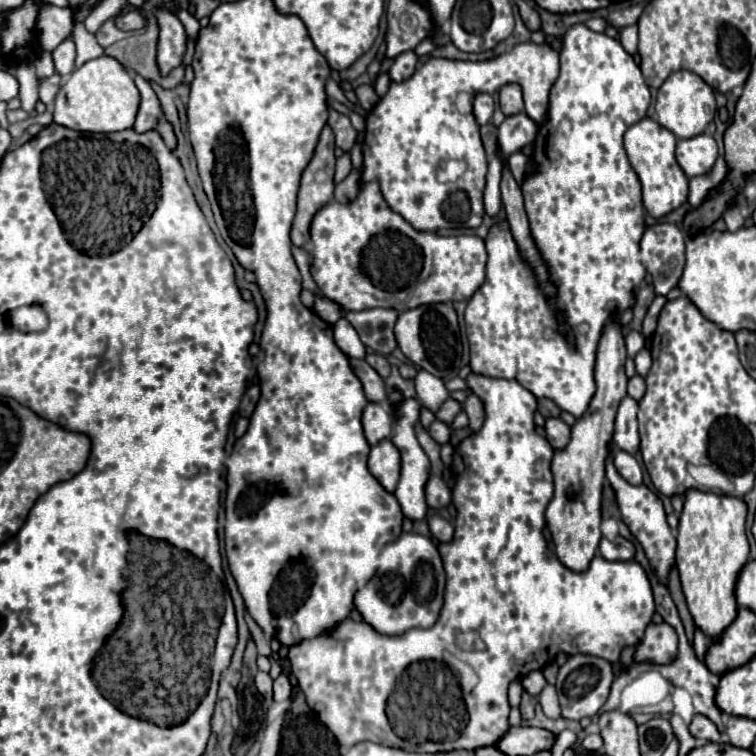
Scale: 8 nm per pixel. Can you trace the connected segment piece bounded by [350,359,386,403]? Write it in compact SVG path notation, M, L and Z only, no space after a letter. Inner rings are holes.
M350 359L350 365L356 373L356 377L360 379L362 387L364 387L364 393L366 393L366 399L368 401L384 401L386 399L386 391L384 391L384 381L382 377L366 363L366 361L360 361L360 359Z

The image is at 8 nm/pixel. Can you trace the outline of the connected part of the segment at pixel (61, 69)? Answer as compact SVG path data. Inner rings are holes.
M72 37L64 39L54 51L54 65L56 65L56 73L58 75L70 75L74 71L74 59L76 59L76 49L74 49L74 41Z

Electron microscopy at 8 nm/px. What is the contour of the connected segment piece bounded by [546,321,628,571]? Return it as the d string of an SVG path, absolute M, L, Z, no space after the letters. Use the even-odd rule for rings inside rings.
M612 321L606 325L596 353L596 393L584 413L570 427L570 441L564 449L554 449L552 477L554 477L554 497L546 507L546 525L552 533L558 559L572 571L584 571L592 561L600 533L600 501L602 483L606 477L606 461L610 457L614 419L620 401L626 397L628 377L624 373L626 347L620 333L620 323Z

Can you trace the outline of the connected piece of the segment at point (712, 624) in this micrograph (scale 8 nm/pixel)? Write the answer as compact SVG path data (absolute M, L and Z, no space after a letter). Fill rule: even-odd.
M686 491L684 511L678 527L676 567L680 571L682 591L696 627L716 643L724 629L736 619L738 603L734 595L736 579L748 561L750 545L746 539L746 503L738 497Z

